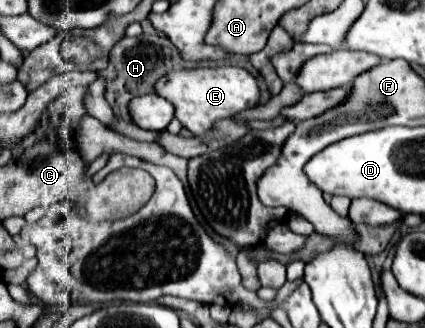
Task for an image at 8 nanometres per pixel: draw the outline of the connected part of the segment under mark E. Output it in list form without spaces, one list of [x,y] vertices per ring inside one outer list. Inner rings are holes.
[[[234,66],[220,68],[192,68],[192,70],[172,70],[168,76],[156,82],[156,94],[164,96],[176,106],[176,118],[188,128],[194,136],[202,136],[214,128],[218,120],[234,118],[238,112],[258,106],[260,86],[256,78],[244,70]]]

